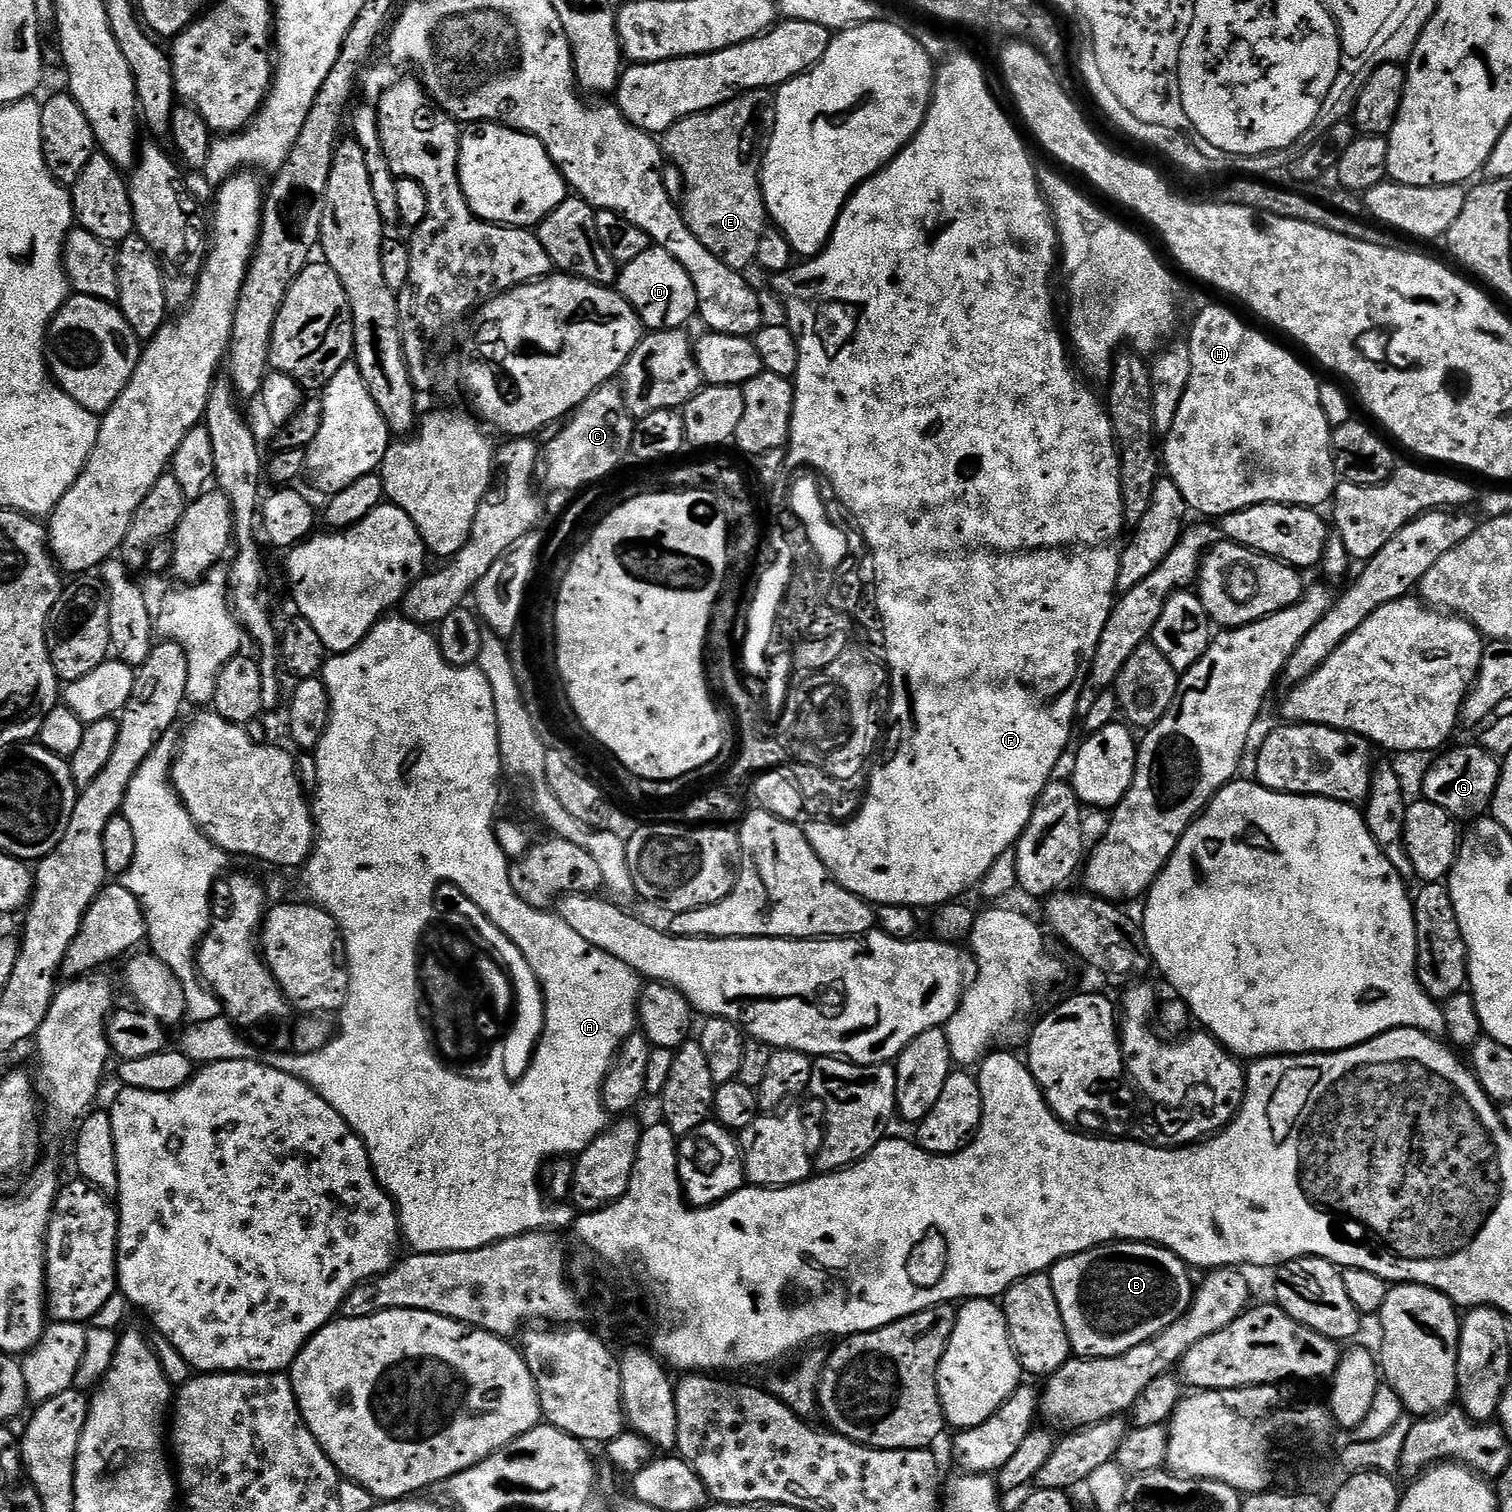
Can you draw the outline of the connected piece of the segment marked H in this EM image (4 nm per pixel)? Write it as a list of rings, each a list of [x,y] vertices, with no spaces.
[[[1212,304],[1204,308],[1196,316],[1192,324],[1192,333],[1186,336],[1190,346],[1190,383],[1186,385],[1186,394],[1182,394],[1182,402],[1178,406],[1178,414],[1174,417],[1174,426],[1170,426],[1168,435],[1162,440],[1162,464],[1166,469],[1167,479],[1182,490],[1182,498],[1188,503],[1193,513],[1201,512],[1201,517],[1217,516],[1223,518],[1259,504],[1291,504],[1298,508],[1319,509],[1319,504],[1327,505],[1336,494],[1338,477],[1332,461],[1332,425],[1326,422],[1326,414],[1322,414],[1320,405],[1321,381],[1295,356],[1287,352],[1280,344],[1275,344],[1268,336],[1255,332],[1248,324],[1243,324],[1228,308],[1219,308]]]

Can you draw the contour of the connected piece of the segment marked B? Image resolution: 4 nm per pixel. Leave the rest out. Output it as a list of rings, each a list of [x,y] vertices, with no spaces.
[[[1113,1242],[1110,1244],[1101,1244],[1098,1248],[1091,1248],[1085,1252],[1079,1252],[1073,1256],[1067,1256],[1065,1260],[1059,1260],[1058,1263],[1052,1265],[1050,1275],[1052,1285],[1054,1286],[1054,1298],[1058,1298],[1058,1310],[1062,1310],[1062,1322],[1066,1322],[1066,1334],[1070,1338],[1070,1346],[1073,1353],[1077,1357],[1087,1358],[1090,1360],[1105,1360],[1111,1356],[1121,1356],[1126,1354],[1126,1350],[1134,1350],[1134,1346],[1138,1346],[1147,1340],[1153,1340],[1162,1330],[1166,1330],[1166,1326],[1174,1323],[1179,1316],[1184,1315],[1184,1311],[1192,1303],[1194,1295],[1194,1280],[1188,1277],[1189,1269],[1183,1260],[1168,1248],[1162,1248],[1159,1244],[1149,1244],[1147,1242]]]

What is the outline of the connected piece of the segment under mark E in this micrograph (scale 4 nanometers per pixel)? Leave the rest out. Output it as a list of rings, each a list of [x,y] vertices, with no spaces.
[[[757,90],[754,92],[742,92],[733,100],[727,100],[725,104],[720,104],[716,108],[709,108],[707,112],[697,112],[694,116],[687,116],[685,120],[679,120],[674,127],[669,128],[662,136],[662,152],[674,167],[680,171],[680,180],[684,183],[684,204],[682,200],[682,211],[686,226],[694,234],[694,238],[698,238],[698,242],[702,242],[702,246],[706,246],[706,250],[710,250],[710,254],[714,254],[726,266],[730,266],[734,270],[748,270],[744,268],[752,268],[756,255],[758,254],[758,238],[762,238],[762,230],[769,227],[770,217],[768,208],[764,204],[764,195],[760,189],[760,161],[758,159],[758,144],[756,148],[756,131],[760,128],[760,112],[767,113],[770,105],[773,103],[774,96],[771,91]]]

